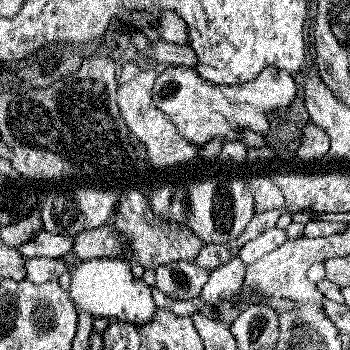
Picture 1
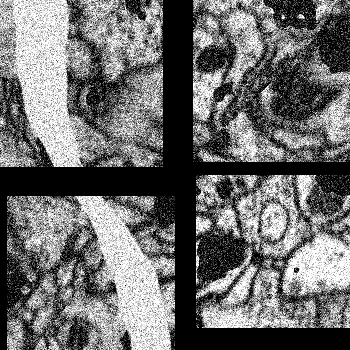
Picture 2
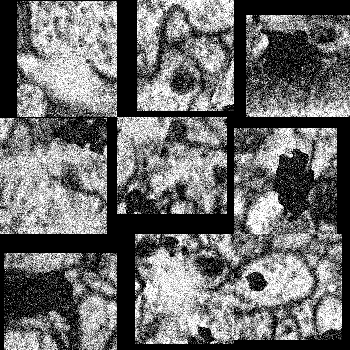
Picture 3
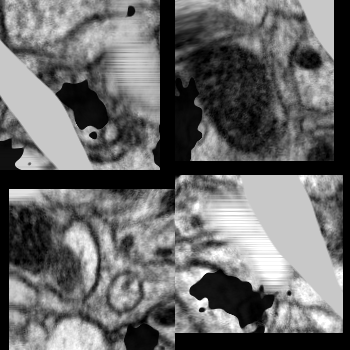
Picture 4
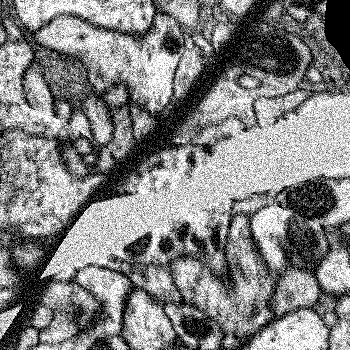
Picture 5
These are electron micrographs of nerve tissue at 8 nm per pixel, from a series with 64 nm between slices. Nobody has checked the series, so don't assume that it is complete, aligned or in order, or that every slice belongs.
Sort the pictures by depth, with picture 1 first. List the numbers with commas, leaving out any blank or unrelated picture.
1, 5, 3, 4, 2

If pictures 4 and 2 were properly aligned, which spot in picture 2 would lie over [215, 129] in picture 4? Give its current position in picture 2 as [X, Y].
[327, 103]

